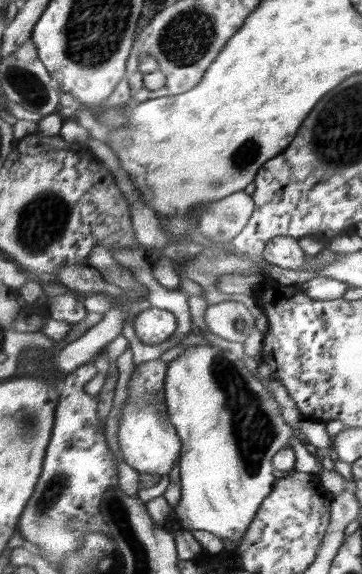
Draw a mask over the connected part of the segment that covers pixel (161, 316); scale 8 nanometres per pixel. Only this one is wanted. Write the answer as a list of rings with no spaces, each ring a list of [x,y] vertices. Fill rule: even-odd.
[[[147,305],[141,308],[131,322],[136,339],[152,345],[166,341],[176,328],[177,319],[173,313]]]

